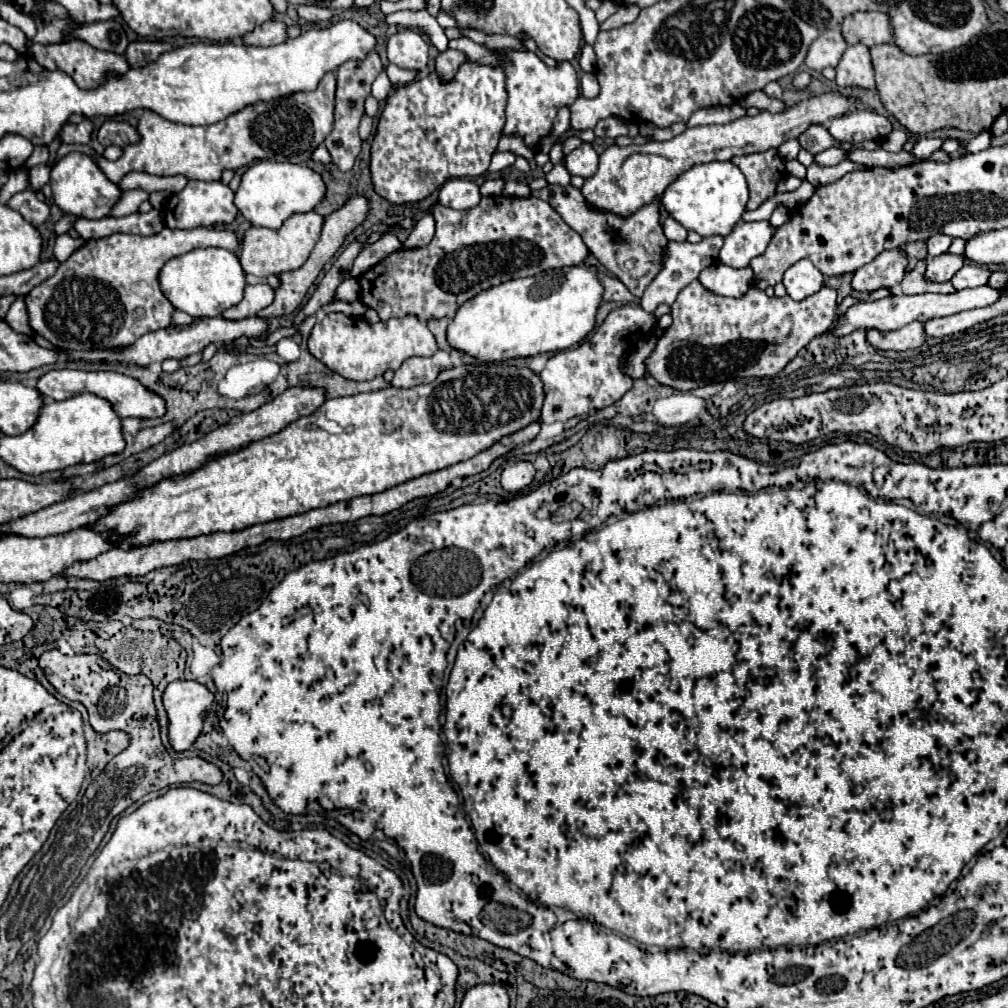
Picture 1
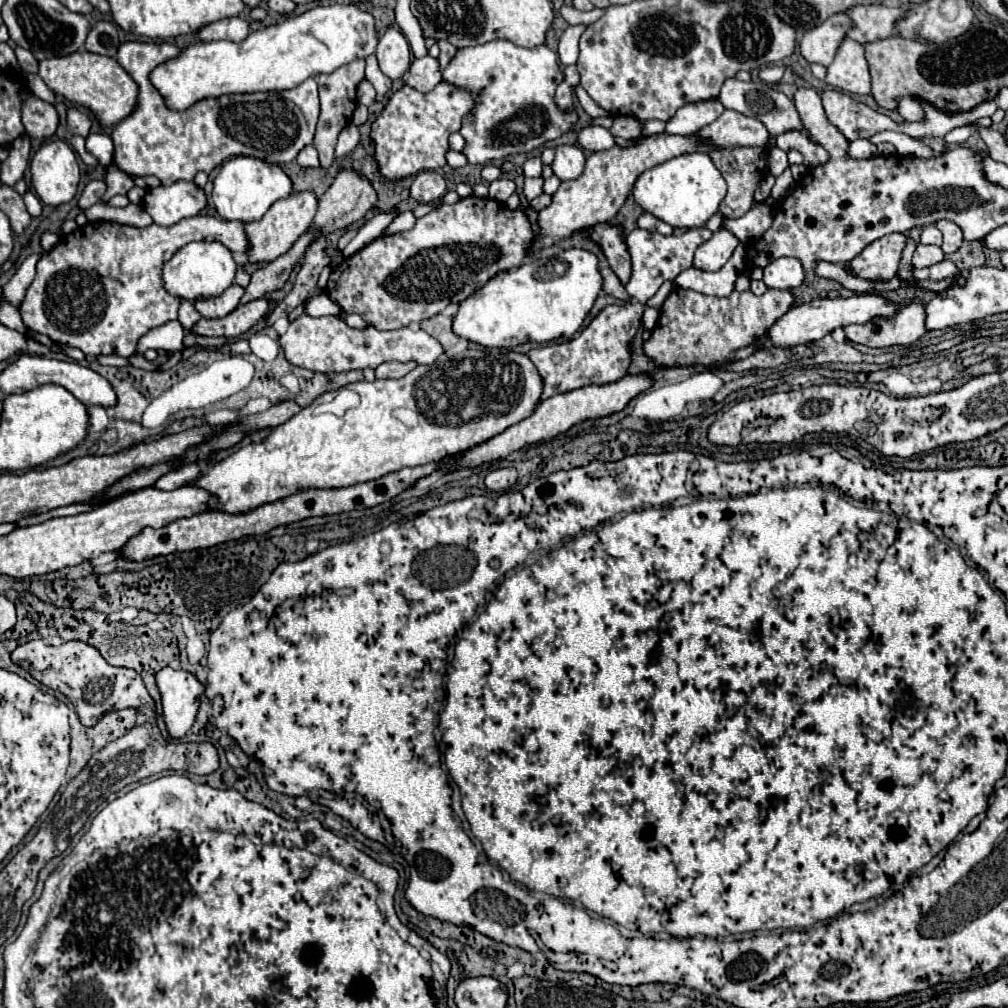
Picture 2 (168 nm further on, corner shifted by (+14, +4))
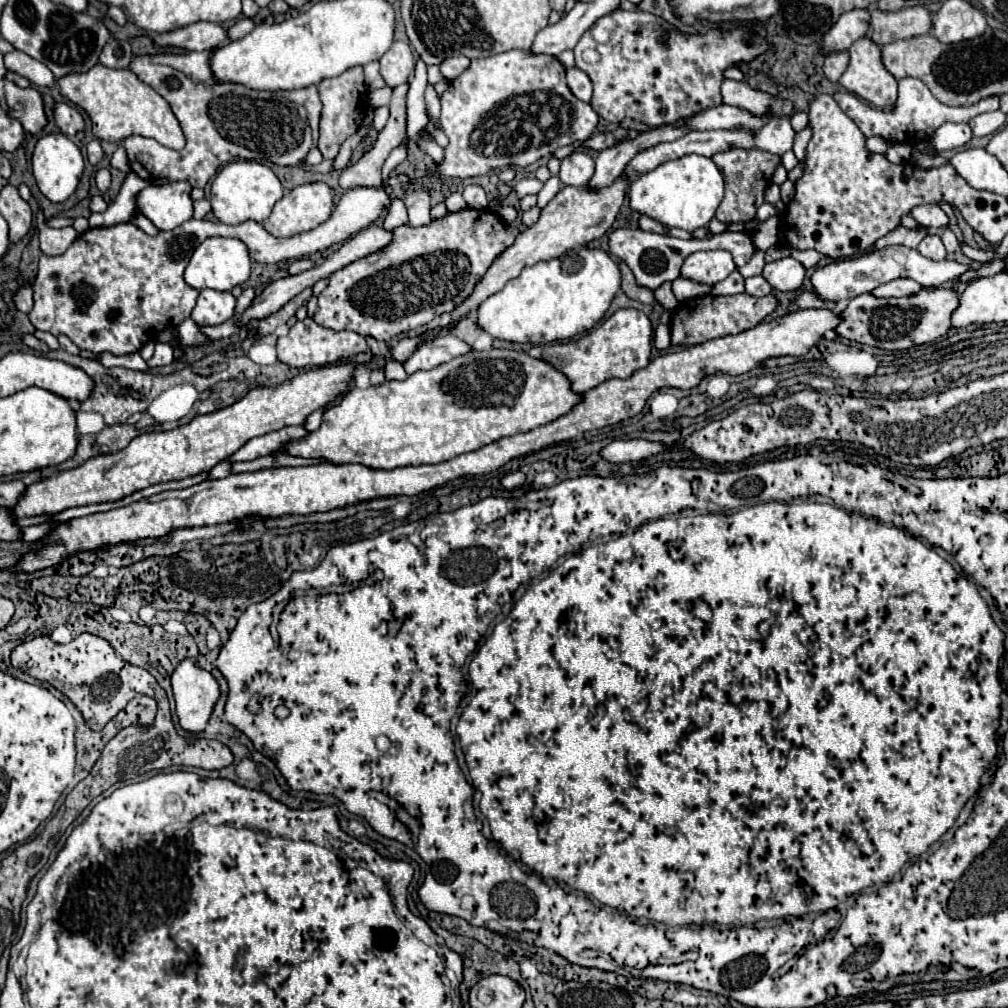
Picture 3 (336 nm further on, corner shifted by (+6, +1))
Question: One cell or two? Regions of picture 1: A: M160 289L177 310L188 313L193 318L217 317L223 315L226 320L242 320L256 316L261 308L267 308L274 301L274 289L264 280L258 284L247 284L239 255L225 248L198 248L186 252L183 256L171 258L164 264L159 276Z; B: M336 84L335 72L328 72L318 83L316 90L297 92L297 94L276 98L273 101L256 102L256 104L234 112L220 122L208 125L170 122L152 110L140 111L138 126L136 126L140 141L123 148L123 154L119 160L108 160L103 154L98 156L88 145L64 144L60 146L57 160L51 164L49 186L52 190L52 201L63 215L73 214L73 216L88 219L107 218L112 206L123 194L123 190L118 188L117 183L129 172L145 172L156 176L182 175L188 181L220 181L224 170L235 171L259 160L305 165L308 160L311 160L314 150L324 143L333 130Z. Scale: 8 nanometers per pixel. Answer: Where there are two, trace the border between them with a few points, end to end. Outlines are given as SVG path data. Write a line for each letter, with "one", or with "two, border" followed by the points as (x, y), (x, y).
A: two, border (247, 284), (244, 287), (241, 299), (228, 307), (223, 314)
B: two, border (57, 159), (69, 151), (83, 151), (116, 184)

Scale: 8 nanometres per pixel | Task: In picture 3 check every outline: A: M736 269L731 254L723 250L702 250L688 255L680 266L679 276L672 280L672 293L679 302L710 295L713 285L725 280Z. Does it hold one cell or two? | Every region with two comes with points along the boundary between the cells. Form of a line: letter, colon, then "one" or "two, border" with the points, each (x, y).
A: two, border (678, 276), (695, 281), (711, 286)

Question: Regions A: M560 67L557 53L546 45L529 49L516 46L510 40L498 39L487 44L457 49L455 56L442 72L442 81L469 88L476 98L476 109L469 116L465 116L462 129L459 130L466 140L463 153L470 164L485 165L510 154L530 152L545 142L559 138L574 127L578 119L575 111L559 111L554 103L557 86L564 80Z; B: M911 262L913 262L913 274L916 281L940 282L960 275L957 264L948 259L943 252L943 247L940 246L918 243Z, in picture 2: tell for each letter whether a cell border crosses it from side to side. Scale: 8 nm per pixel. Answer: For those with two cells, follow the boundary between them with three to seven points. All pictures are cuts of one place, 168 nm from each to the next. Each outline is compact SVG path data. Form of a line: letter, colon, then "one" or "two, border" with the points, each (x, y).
A: one
B: two, border (947, 257), (927, 267), (913, 267)

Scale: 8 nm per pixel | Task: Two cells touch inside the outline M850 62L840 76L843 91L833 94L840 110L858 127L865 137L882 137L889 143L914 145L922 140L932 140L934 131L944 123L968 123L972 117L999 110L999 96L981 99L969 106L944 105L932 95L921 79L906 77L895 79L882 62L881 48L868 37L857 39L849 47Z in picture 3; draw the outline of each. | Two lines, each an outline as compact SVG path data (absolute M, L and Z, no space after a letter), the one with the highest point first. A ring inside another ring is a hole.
M864 36L850 45L849 54L850 62L848 68L839 79L842 90L855 94L861 100L877 108L885 110L893 108L898 96L898 83L897 79L884 67L879 45Z
M906 77L897 80L897 83L898 96L896 104L890 110L872 106L872 104L861 100L855 94L844 90L833 94L833 97L840 110L858 125L865 137L882 137L888 145L889 143L914 145L922 140L932 140L934 131L938 130L938 127L941 127L944 123L967 124L972 117L980 115L980 113L999 110L999 96L986 97L981 99L979 103L974 103L974 105L953 107L940 103L921 79Z

